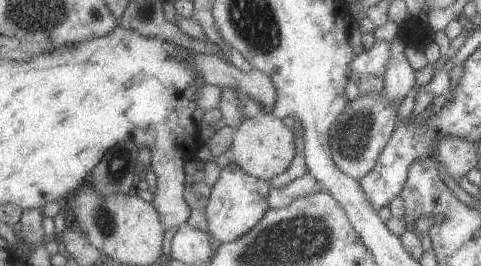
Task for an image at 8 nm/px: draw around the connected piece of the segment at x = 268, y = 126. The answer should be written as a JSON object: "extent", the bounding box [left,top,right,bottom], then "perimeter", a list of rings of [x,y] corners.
{"extent":[231,111,296,180],"perimeter":[[[264,111],[259,115],[246,118],[242,123],[242,126],[234,132],[234,141],[231,145],[231,160],[240,165],[246,173],[262,180],[272,180],[274,177],[280,176],[285,173],[294,162],[296,156],[296,135],[294,131],[284,125],[284,121],[281,118],[275,117],[272,112]]]}

